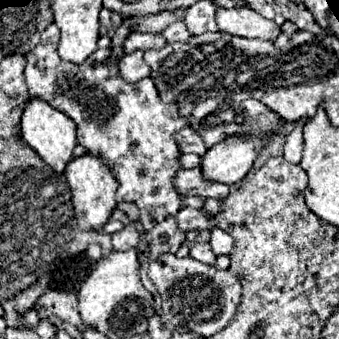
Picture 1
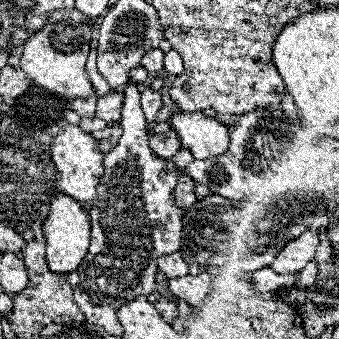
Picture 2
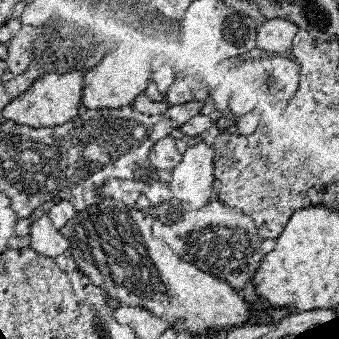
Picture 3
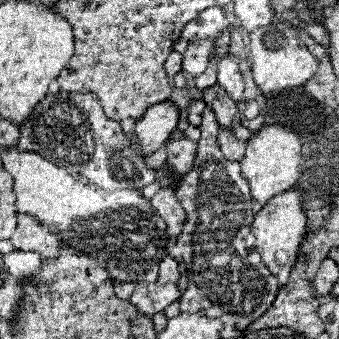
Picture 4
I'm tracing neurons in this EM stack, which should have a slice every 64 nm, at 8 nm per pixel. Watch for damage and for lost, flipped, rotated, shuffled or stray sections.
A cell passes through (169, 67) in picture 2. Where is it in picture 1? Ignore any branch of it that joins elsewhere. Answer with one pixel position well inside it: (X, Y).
(221, 242)

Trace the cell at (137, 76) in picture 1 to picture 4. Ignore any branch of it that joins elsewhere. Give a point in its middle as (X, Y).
(169, 268)

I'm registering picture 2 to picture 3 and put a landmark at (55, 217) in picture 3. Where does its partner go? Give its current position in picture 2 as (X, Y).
(169, 274)

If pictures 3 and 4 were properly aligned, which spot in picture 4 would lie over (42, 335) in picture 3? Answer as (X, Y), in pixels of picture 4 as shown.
(65, 338)

